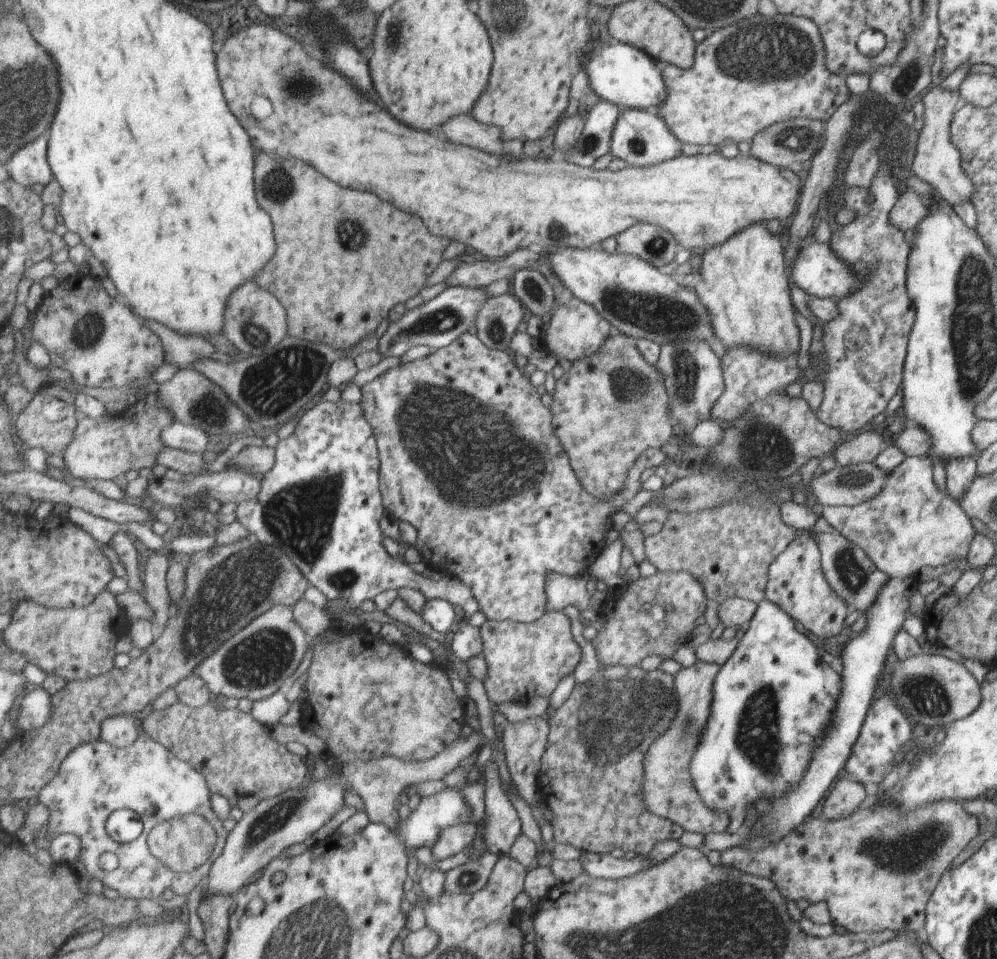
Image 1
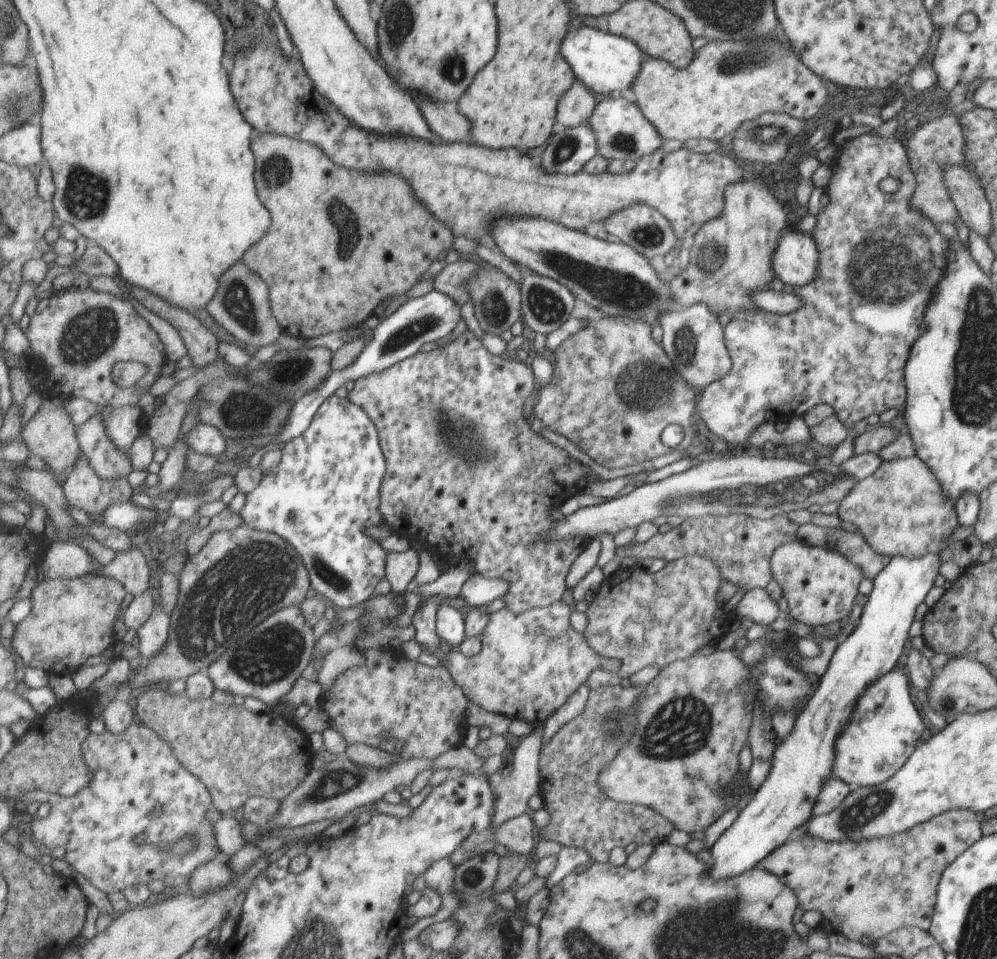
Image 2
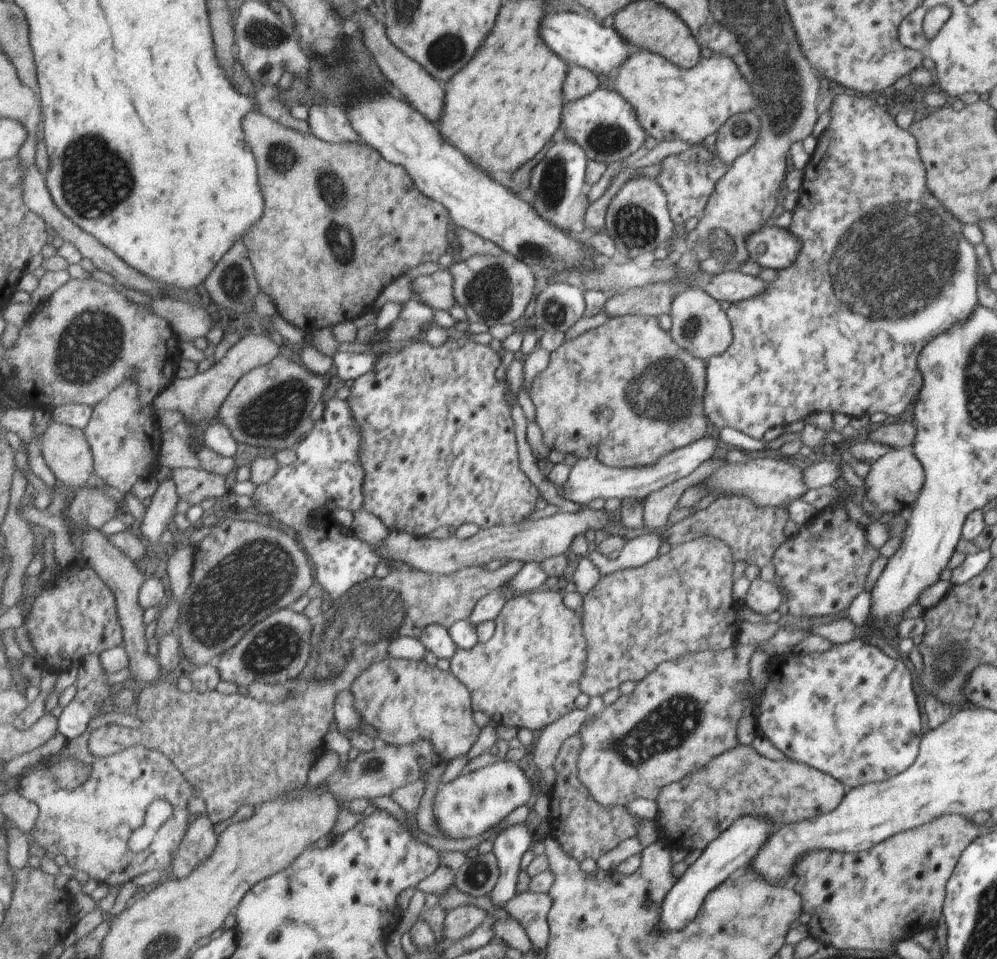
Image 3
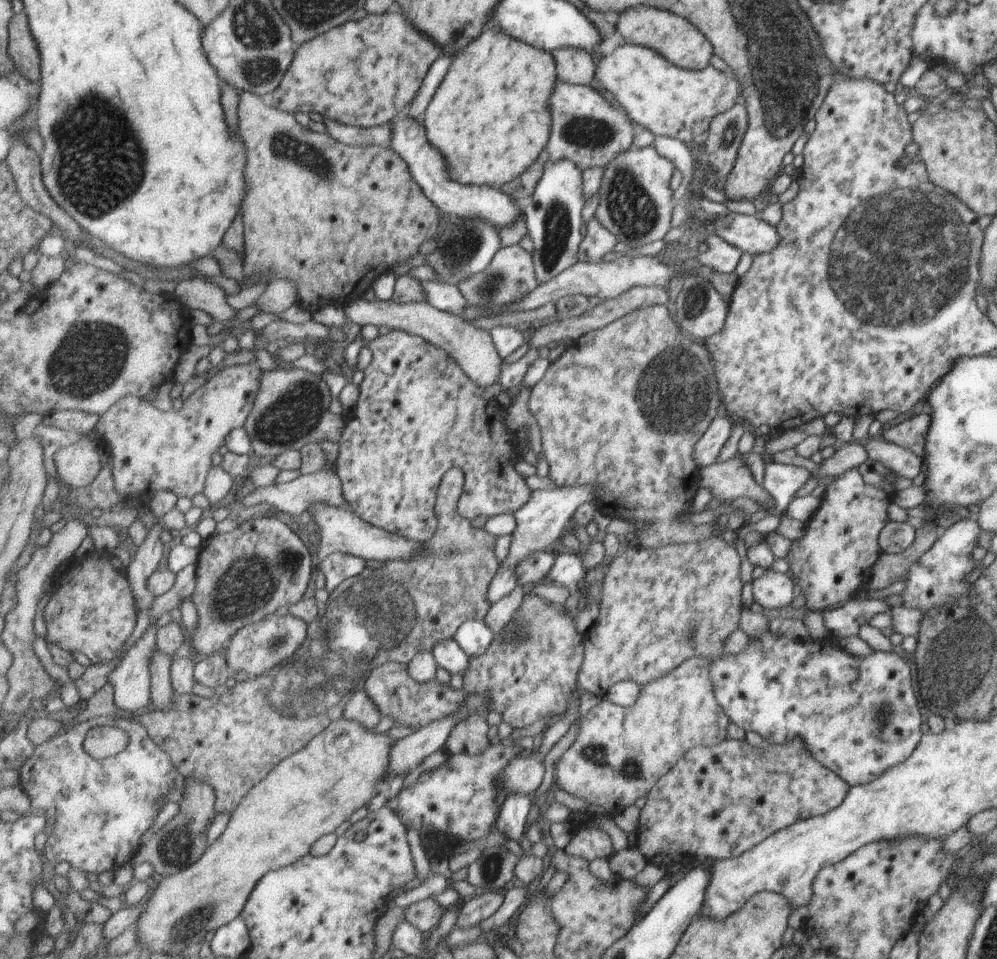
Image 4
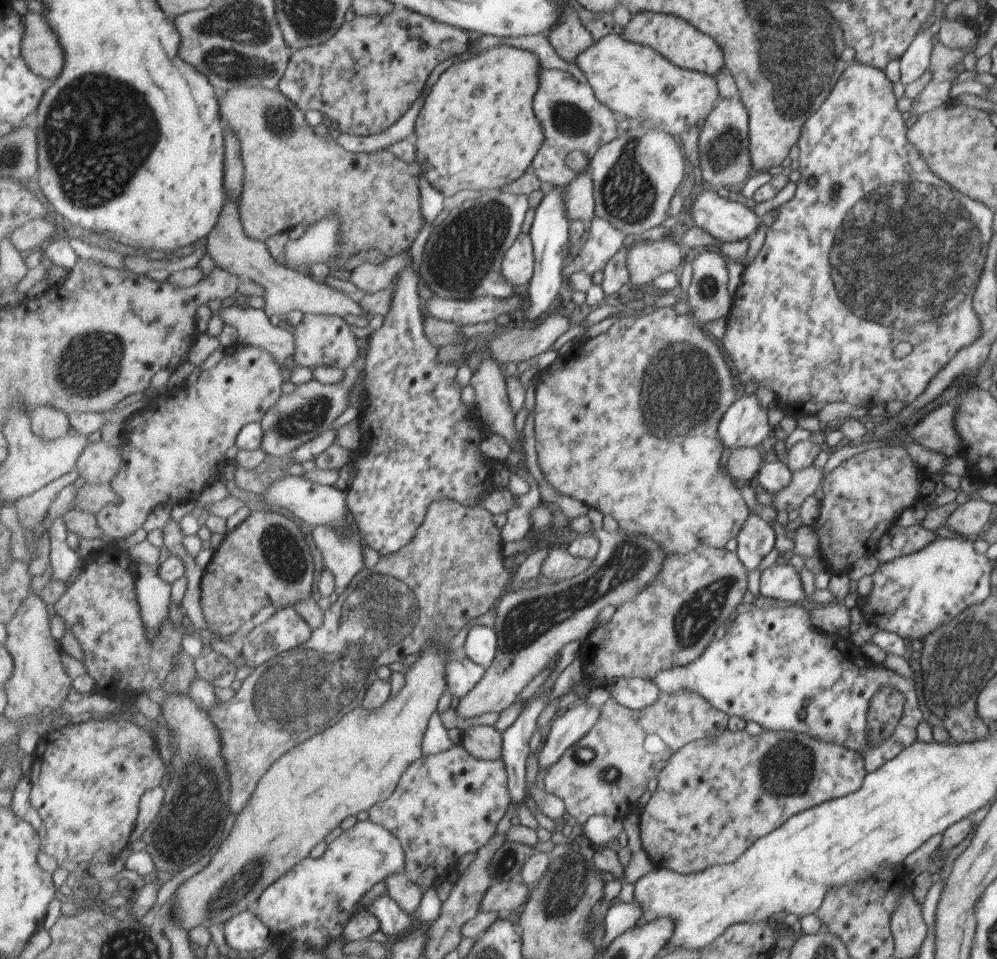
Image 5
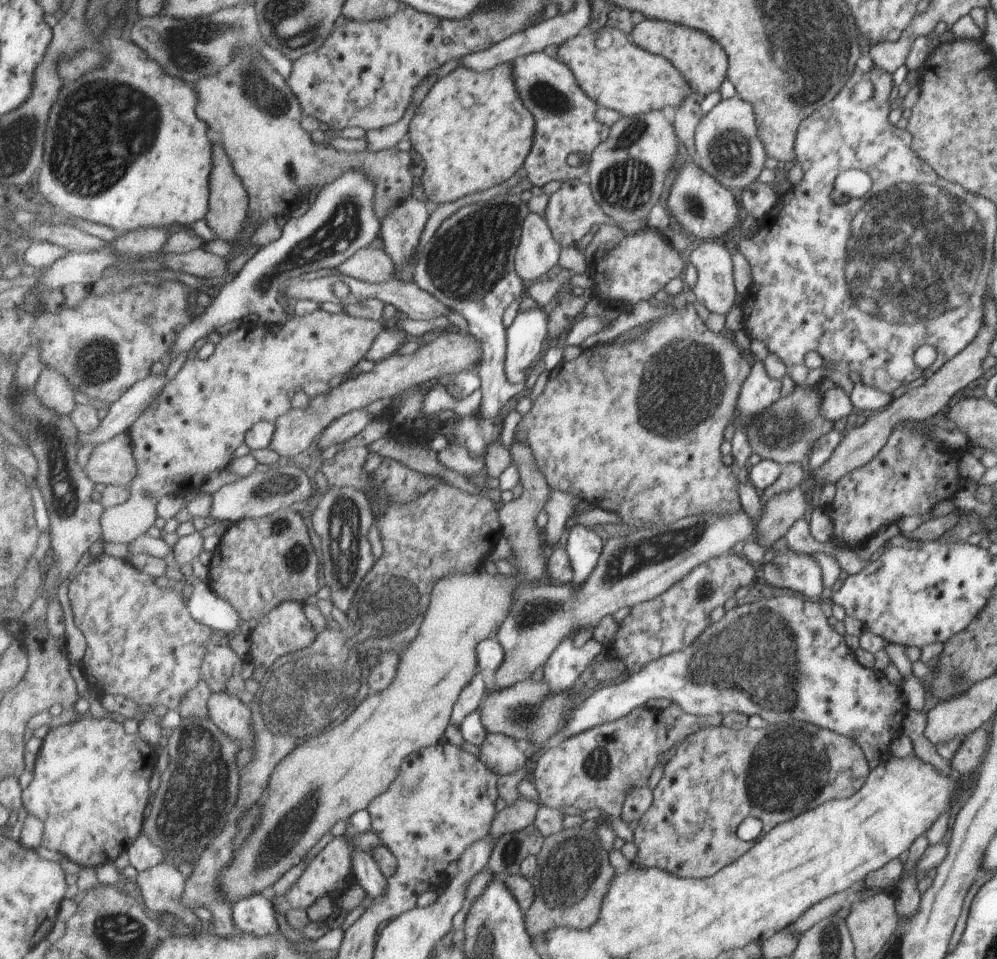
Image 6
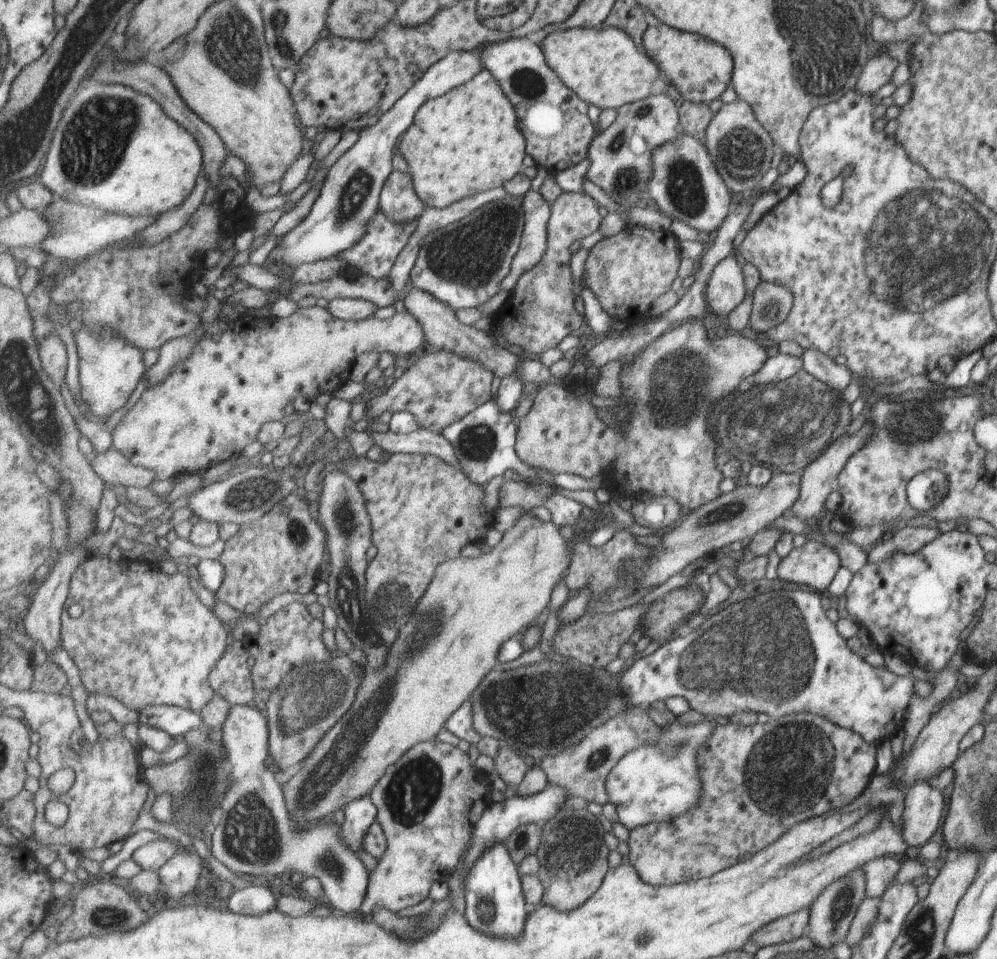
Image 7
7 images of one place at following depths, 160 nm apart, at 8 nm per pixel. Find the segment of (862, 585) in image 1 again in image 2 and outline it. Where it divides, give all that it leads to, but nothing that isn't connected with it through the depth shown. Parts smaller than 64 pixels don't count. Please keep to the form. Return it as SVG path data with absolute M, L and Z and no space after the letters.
M813 524L798 526L797 539L810 546L830 549L831 552L841 554L853 566L861 568L863 576L873 579L889 563L889 556L879 554L863 540L858 533L845 532L835 528L819 528Z

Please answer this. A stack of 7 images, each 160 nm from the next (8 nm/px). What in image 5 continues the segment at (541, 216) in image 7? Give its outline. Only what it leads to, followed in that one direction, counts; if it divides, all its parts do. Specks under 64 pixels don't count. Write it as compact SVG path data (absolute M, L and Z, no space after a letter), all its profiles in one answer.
M530 232L520 233L519 239L503 258L501 276L513 286L527 286L535 274L535 246Z

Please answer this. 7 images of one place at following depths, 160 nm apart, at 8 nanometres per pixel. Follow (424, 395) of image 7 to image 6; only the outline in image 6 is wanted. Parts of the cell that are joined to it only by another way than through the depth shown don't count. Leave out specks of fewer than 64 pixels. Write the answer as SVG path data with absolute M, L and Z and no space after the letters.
M379 407L375 408L375 413L373 416L369 416L364 409L360 411L353 411L338 419L335 419L323 432L320 438L315 444L315 448L322 452L335 446L335 444L343 444L347 440L351 440L353 436L357 436L371 420L374 420L377 410Z

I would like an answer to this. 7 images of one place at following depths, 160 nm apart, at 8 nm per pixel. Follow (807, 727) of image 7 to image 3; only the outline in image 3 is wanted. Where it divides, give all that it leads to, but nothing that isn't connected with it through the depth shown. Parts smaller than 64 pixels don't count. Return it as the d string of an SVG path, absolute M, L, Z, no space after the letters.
M747 745L735 746L731 751L715 757L705 767L685 776L676 783L663 787L657 799L657 816L654 821L657 824L658 842L665 848L689 848L701 849L709 846L735 819L742 818L747 813L761 813L772 820L770 834L773 834L779 826L786 823L799 822L805 818L813 818L817 814L833 810L843 796L843 785L829 774L817 772L805 764L797 764L791 760L773 762L759 756L755 748Z

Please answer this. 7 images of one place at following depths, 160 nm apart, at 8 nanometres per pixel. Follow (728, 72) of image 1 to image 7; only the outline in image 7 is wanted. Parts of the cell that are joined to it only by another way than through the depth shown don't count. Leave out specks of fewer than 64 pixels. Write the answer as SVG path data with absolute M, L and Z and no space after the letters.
M617 28L563 29L547 36L543 42L549 64L584 101L600 109L625 106L647 99L653 93L651 87L665 83L663 74L654 60L639 52L639 48Z

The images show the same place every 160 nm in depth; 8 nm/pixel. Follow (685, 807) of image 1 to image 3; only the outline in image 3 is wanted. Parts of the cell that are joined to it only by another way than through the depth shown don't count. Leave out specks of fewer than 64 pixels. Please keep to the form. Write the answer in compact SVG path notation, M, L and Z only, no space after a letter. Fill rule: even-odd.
M736 643L725 650L699 651L655 667L626 695L620 695L600 714L589 717L581 728L584 750L578 765L580 779L600 805L625 805L635 798L657 799L663 787L699 771L738 744L737 728L748 698L749 658L753 645ZM599 752L599 776L593 774L593 754Z

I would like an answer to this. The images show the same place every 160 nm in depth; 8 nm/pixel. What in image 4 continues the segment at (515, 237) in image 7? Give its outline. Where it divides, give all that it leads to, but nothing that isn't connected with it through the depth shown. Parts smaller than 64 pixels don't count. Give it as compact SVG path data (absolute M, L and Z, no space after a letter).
M451 216L444 220L441 231L436 237L436 248L426 256L428 264L435 272L435 280L443 284L459 286L463 280L487 270L497 252L503 248L502 229L475 218Z

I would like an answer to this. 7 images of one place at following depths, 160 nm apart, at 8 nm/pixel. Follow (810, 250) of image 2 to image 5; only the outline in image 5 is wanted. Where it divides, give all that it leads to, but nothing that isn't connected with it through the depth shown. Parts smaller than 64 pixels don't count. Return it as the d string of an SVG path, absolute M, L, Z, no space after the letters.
M711 188L699 191L687 211L695 226L723 243L750 239L759 228L759 218L749 208L719 198Z

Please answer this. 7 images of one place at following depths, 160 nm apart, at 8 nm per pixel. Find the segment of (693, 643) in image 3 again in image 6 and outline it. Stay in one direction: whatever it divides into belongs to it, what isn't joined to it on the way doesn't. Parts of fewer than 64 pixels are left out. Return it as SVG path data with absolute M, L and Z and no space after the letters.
M731 550L721 556L711 557L694 566L689 574L661 595L632 606L629 613L618 622L612 640L603 647L610 649L614 654L613 659L621 660L625 670L631 674L652 660L691 646L711 626L709 613L713 608L729 600L737 588L751 587L756 574L753 570L753 564Z

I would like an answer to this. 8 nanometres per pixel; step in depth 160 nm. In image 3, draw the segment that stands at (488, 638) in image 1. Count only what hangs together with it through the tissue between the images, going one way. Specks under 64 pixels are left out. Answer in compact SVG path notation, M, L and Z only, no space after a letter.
M542 588L531 593L511 594L505 603L504 609L499 613L499 616L494 620L496 622L496 629L494 635L484 643L479 643L469 650L464 648L457 648L453 658L449 658L449 668L455 678L459 682L463 682L471 694L471 704L475 711L479 710L487 714L495 724L503 724L505 726L515 726L518 728L526 727L530 729L535 735L541 732L546 726L553 724L556 720L562 719L566 714L569 714L575 709L575 700L581 694L582 678L586 674L588 667L588 642L584 635L582 616L577 611L569 610L563 602L562 592L557 592Z

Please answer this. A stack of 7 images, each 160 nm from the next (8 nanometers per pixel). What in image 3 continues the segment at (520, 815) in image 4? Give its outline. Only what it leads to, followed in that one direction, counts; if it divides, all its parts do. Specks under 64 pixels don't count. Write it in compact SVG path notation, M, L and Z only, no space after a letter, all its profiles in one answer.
M517 824L503 830L493 844L498 858L500 877L489 898L496 908L505 910L506 904L518 894L521 860L527 850L533 849L537 834L531 833L524 824Z

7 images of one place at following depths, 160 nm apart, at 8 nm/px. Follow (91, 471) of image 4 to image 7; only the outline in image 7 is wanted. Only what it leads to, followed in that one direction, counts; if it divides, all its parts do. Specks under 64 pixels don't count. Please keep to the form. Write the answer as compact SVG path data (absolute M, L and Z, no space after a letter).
M111 448L103 454L94 453L91 457L93 470L106 483L119 486L134 486L147 489L156 480L155 471L134 465L121 451Z

